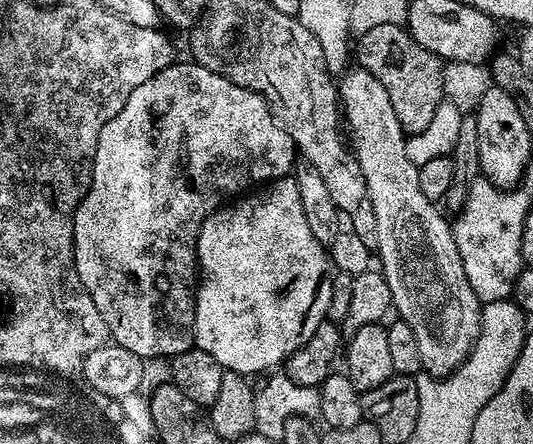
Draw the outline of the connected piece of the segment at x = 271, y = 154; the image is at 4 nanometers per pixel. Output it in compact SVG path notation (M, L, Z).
M176 60L164 70L158 70L149 80L145 80L141 88L133 88L125 108L121 108L121 112L117 112L117 116L113 116L113 120L109 120L105 128L101 128L101 136L91 163L87 192L79 201L79 206L69 222L75 274L79 277L80 284L87 289L87 294L95 305L94 313L102 319L106 333L110 337L111 334L115 337L112 338L114 345L125 348L144 360L150 360L150 358L170 360L176 354L184 354L195 346L195 291L197 289L195 239L199 237L200 226L228 200L255 188L250 186L255 186L258 182L271 184L278 179L288 177L292 173L291 165L294 164L295 158L297 162L296 144L279 119L272 114L266 97L256 90L239 85L226 73L218 74L207 66Z

